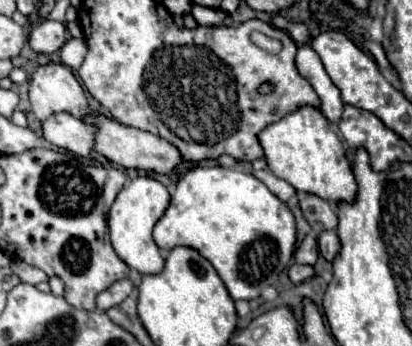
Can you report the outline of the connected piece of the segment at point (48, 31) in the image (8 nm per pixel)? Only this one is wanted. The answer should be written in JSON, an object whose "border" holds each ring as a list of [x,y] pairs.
{"border":[[[45,21],[31,29],[29,47],[39,55],[51,55],[67,41],[67,27],[63,21]]]}

